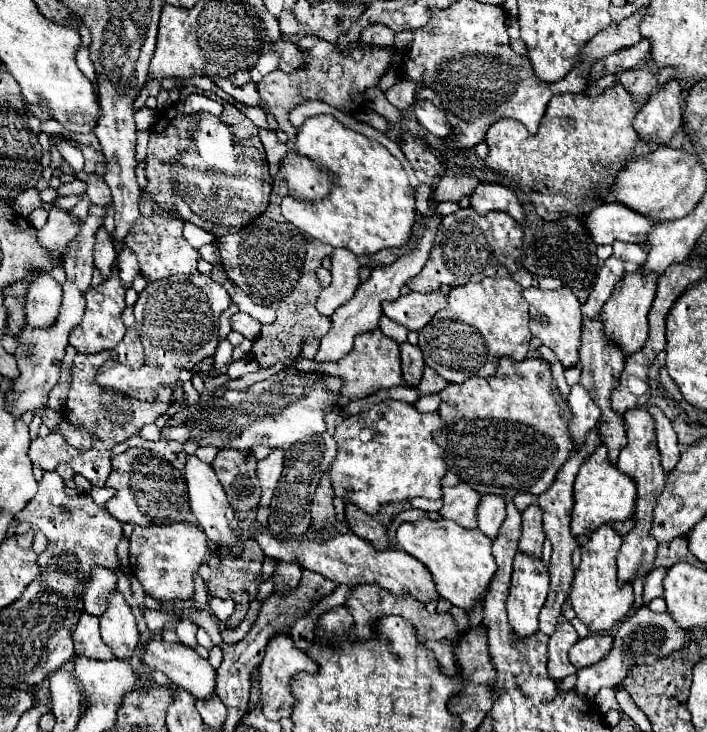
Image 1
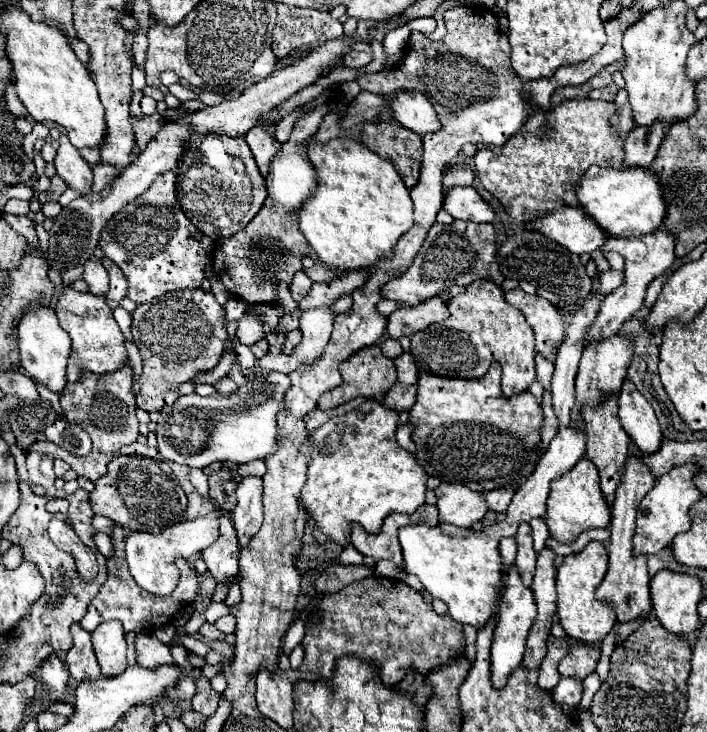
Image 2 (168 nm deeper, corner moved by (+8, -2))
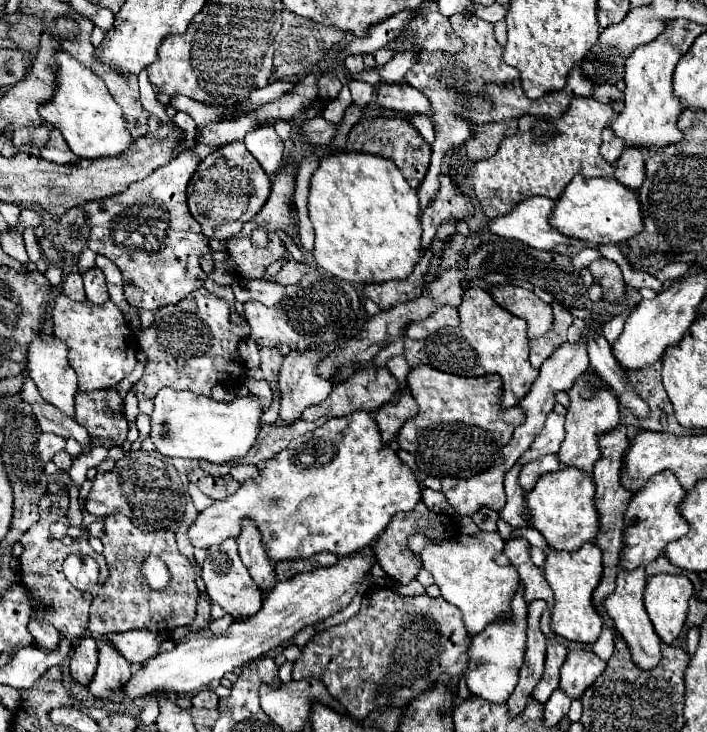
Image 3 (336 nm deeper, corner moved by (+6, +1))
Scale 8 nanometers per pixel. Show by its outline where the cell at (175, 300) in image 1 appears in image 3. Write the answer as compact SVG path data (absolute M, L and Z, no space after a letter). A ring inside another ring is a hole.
M204 287L190 293L188 297L184 297L174 305L158 307L154 311L154 323L148 329L142 329L138 337L138 345L148 359L142 379L134 385L138 399L154 399L154 395L164 387L172 387L178 391L192 391L198 395L210 395L210 389L216 383L230 385L238 381L240 375L244 377L244 365L240 363L238 353L234 351L238 349L238 343L246 337L248 337L248 325L234 325L230 321L230 305L224 299L206 291Z

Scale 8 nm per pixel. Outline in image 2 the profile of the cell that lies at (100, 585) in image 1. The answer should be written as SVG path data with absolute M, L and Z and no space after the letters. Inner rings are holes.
M118 524L112 530L112 543L114 554L107 560L108 578L104 582L104 586L100 588L98 596L90 602L86 616L82 618L80 626L86 628L86 632L94 632L98 624L106 622L106 620L120 620L124 626L124 632L148 632L148 630L156 630L160 624L168 624L176 618L176 614L184 608L184 604L190 604L196 598L196 592L200 588L198 584L198 576L196 572L188 566L188 562L184 558L176 558L176 566L182 566L180 570L180 588L176 588L174 594L170 596L154 596L150 592L146 592L144 588L140 588L126 564L124 558L124 536L128 536L126 528L120 528Z

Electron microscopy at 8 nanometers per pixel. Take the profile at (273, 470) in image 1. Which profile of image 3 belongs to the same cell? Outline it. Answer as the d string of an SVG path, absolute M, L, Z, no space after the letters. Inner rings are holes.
M250 519L242 521L242 531L236 541L238 541L240 559L248 567L254 581L260 585L260 589L262 589L262 585L270 585L270 589L272 589L276 583L276 573L274 573L272 561L266 555L264 545L262 545L260 529L254 527L254 521L250 521Z

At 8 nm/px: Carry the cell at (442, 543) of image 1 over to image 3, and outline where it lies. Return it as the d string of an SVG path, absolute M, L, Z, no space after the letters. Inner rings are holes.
M478 531L476 535L458 535L450 541L430 541L422 533L408 537L408 547L420 557L422 567L432 573L442 597L462 611L464 625L470 635L480 633L488 623L510 611L510 599L518 589L518 571L512 563L500 567L494 555L504 551L504 539L498 531Z

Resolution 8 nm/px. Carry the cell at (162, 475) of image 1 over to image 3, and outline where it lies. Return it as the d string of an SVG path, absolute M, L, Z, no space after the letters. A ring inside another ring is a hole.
M134 453L134 455L126 455L124 459L120 459L112 471L108 473L98 473L96 479L92 481L92 489L86 497L86 511L96 515L96 517L106 517L106 515L114 515L114 513L122 513L126 517L130 517L130 521L134 521L134 525L142 531L160 531L160 529L174 529L174 533L178 535L178 531L186 531L190 523L196 521L198 511L190 499L188 493L188 479L180 477L180 473L166 463L164 459L158 459L154 455L148 453Z

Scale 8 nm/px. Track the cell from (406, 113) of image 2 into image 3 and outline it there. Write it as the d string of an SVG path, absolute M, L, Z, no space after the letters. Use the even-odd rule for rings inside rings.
M406 83L378 85L376 103L398 115L408 115L408 117L430 115L430 99L422 91L418 91Z

